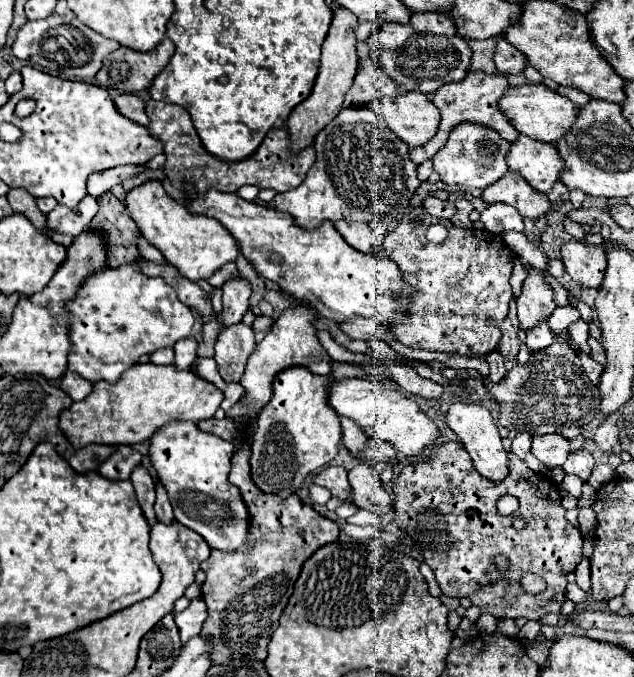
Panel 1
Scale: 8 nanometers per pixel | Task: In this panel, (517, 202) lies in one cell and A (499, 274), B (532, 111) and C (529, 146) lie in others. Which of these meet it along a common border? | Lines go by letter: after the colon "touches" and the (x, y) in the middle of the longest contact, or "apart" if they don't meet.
A: apart
B: apart
C: touches (528, 182)

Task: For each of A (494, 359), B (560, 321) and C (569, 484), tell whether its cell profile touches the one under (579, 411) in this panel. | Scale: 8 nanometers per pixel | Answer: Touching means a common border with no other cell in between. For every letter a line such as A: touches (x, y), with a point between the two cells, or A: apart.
A: touches (496, 380)
B: touches (562, 335)
C: apart

